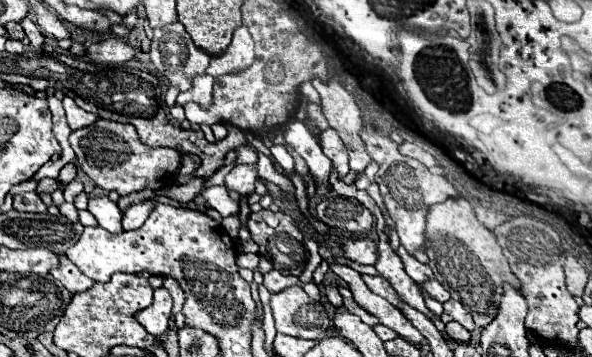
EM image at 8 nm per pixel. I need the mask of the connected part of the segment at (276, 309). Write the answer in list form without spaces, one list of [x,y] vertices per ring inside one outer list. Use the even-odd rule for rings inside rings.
[[[288,287],[272,295],[270,301],[278,333],[300,339],[320,339],[330,329],[326,309],[312,301],[302,287]]]

